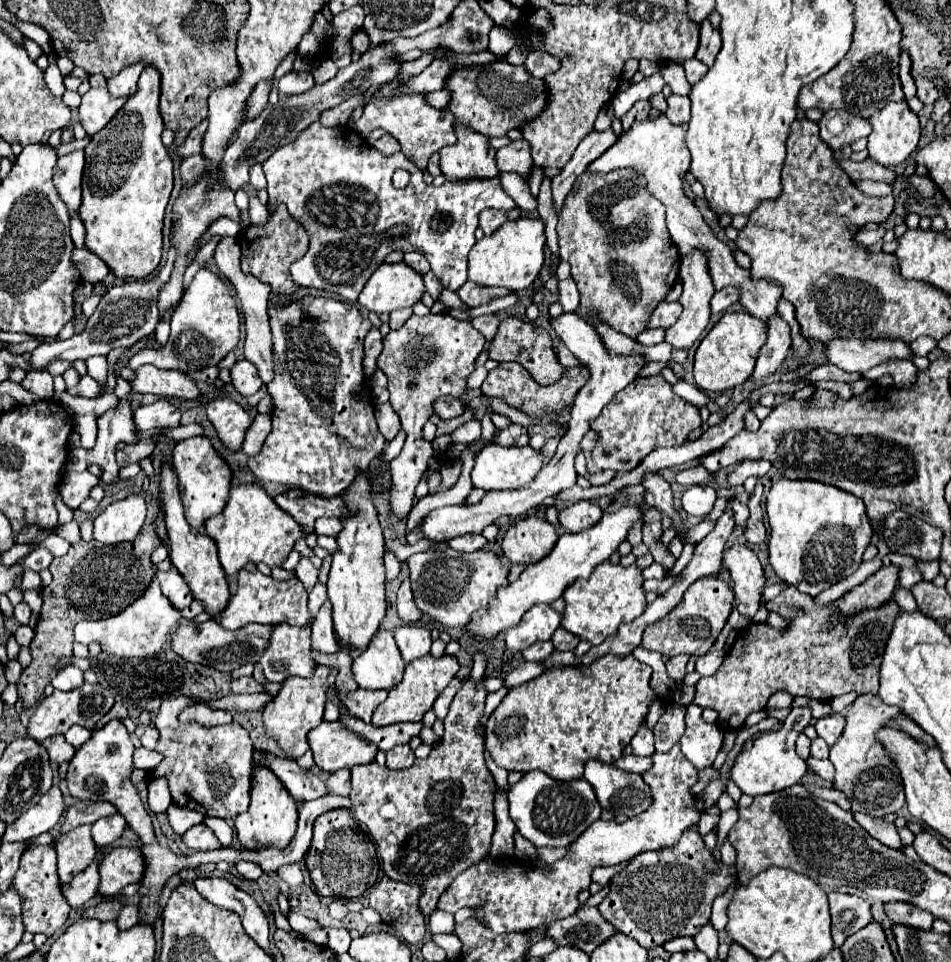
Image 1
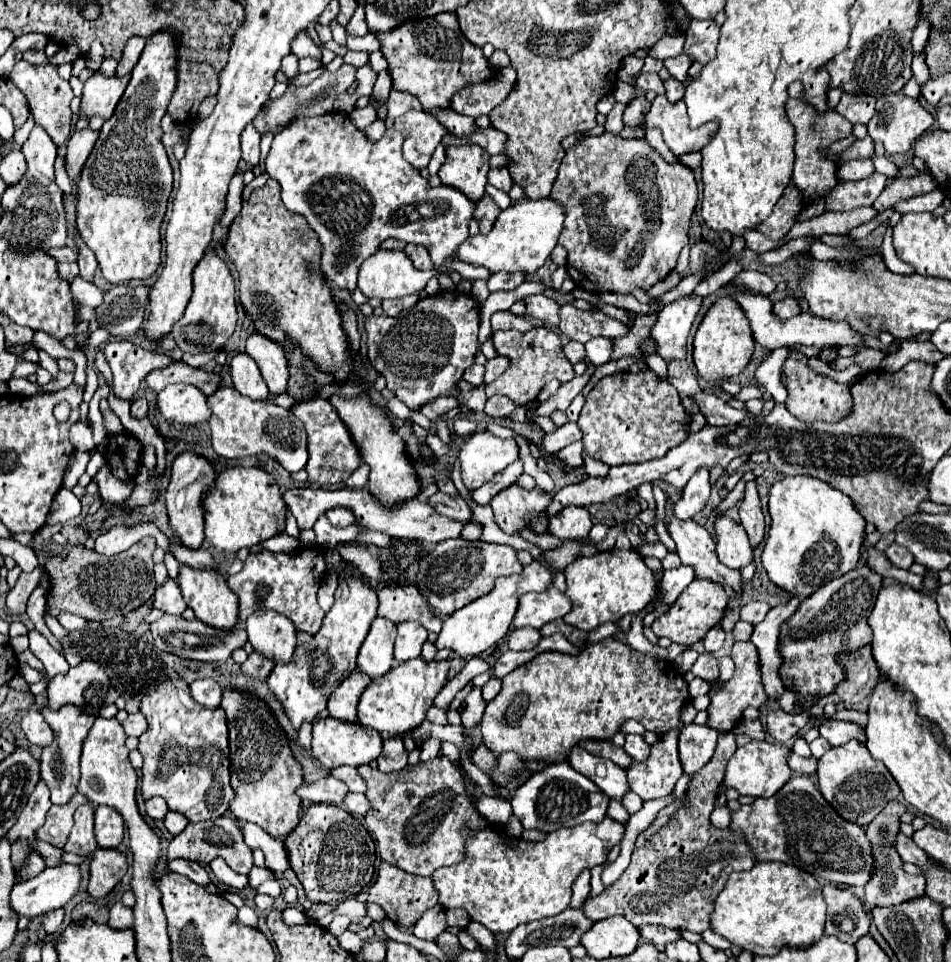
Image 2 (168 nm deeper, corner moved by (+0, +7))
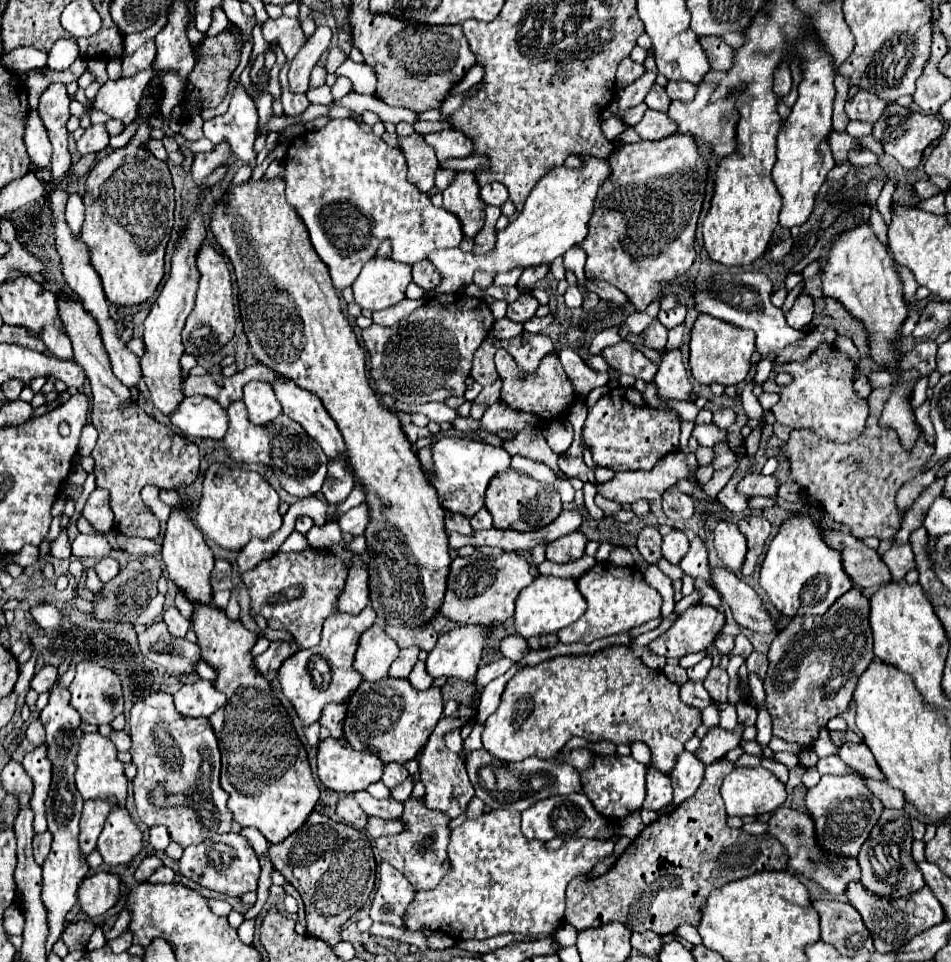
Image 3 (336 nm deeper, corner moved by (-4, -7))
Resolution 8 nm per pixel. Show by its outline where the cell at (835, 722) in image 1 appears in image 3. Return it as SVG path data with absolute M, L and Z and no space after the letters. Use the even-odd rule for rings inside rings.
M848 742L848 744L840 746L838 756L840 756L850 768L854 768L856 772L862 772L862 776L874 778L874 780L884 780L884 774L882 774L882 770L878 768L878 764L876 764L870 748L866 748L866 744L862 744L862 742L860 742L860 744L852 744L852 742Z

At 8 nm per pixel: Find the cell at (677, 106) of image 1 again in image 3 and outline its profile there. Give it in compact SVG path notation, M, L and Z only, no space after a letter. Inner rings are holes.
M668 82L666 92L672 100L682 100L682 102L690 102L696 94L696 86L690 82Z

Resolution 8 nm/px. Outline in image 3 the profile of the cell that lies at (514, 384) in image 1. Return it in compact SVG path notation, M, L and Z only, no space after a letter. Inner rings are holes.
M483 342L476 350L474 354L474 364L472 364L472 372L470 376L486 386L486 384L492 384L496 378L498 378L498 372L496 372L496 366L494 366L494 355L496 354L496 346L492 342Z

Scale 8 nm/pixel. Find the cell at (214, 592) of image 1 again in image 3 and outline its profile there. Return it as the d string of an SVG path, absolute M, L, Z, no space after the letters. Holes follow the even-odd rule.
M214 606L196 608L194 618L192 618L192 630L198 636L202 660L216 670L214 688L226 694L226 704L210 716L210 724L214 728L218 748L222 754L220 786L230 796L228 808L240 826L254 826L266 836L268 842L278 844L306 822L306 818L310 816L310 812L314 810L320 798L320 790L312 778L306 750L302 742L298 740L298 734L294 732L294 726L292 726L292 720L286 708L272 694L270 682L254 668L254 656L250 654L250 650L256 644L258 636L246 630L242 622L232 622L222 610Z

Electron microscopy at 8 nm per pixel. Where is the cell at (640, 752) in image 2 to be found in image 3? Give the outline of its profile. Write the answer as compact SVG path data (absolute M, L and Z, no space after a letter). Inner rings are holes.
M596 756L592 766L586 772L580 772L582 794L592 802L598 814L608 818L610 822L618 822L632 814L634 810L642 808L644 802L644 780L646 780L646 766L636 762L632 756Z

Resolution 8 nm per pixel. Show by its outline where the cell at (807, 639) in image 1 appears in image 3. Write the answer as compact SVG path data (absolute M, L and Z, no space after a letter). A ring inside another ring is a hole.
M714 726L702 738L702 744L694 752L694 756L704 764L712 764L712 762L724 758L732 748L736 748L740 744L740 738L742 738L742 726L738 726L736 732L726 732L724 728Z

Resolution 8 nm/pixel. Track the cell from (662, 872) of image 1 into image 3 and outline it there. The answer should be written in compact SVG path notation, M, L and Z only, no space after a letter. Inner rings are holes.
M724 758L714 764L708 764L704 780L696 790L696 794L690 800L682 802L676 810L662 814L656 822L648 824L606 874L594 878L590 878L590 874L576 876L566 888L566 912L564 912L566 922L572 924L576 930L596 928L608 922L622 922L626 928L630 928L630 932L652 930L664 936L674 932L676 926L684 922L696 926L700 920L702 904L706 902L708 892L712 892L714 888L720 888L722 884L762 870L786 870L788 852L774 836L770 834L752 836L746 834L744 830L728 828L726 824L728 816L724 812L724 802L720 798L720 786L724 776L732 768L734 764L730 764Z

